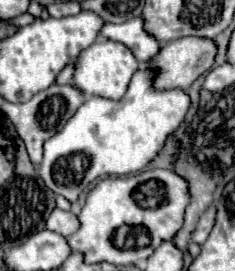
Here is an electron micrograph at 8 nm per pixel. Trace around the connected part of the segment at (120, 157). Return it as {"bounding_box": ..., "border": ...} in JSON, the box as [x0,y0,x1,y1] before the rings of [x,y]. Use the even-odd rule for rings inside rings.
{"bounding_box":[40,66,192,202],"border":[[[142,66],[132,76],[128,92],[120,100],[92,96],[78,108],[76,116],[64,126],[62,132],[58,132],[52,140],[46,140],[40,174],[48,188],[62,194],[70,202],[76,202],[80,192],[100,176],[106,178],[140,172],[160,154],[168,136],[180,128],[192,102],[190,96],[180,88],[154,88],[154,74],[154,68]],[[76,152],[90,156],[90,168],[84,172],[82,182],[78,182],[78,174],[72,174],[72,166],[66,166],[70,154]]]}

